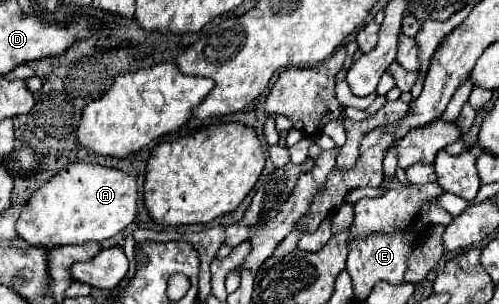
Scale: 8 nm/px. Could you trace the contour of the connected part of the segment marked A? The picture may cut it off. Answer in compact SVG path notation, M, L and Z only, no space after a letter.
M68 164L52 180L42 184L16 220L18 236L36 248L102 242L122 232L136 218L136 180L116 168L96 164Z

